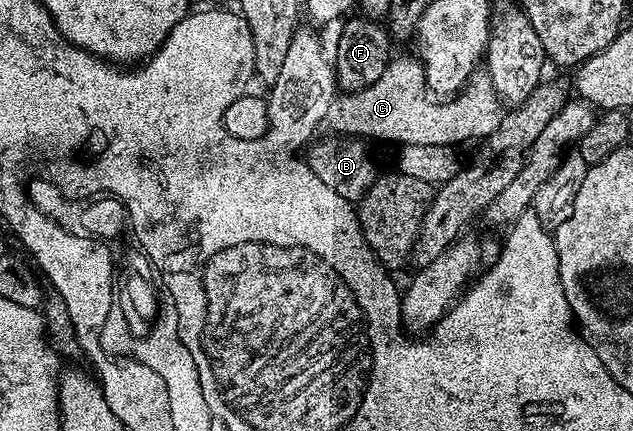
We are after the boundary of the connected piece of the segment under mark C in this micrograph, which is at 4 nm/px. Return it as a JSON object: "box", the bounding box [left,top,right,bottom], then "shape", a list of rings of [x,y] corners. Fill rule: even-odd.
{"box":[324,58,500,146],"shape":[[[393,58],[374,84],[364,90],[337,94],[324,118],[325,128],[344,137],[374,137],[399,146],[455,146],[470,139],[482,141],[494,133],[500,118],[500,110],[496,106],[486,105],[482,97],[468,97],[464,101],[464,111],[444,111],[442,106],[428,101],[423,66],[415,58],[412,59]]]}

